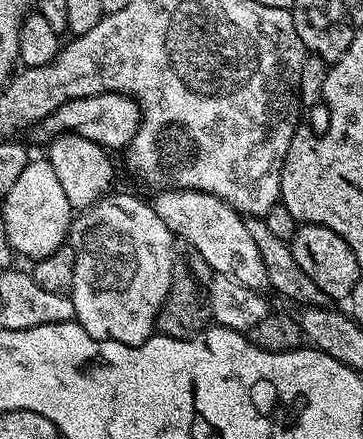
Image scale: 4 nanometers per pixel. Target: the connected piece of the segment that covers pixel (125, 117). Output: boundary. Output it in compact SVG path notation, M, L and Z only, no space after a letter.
M103 92L93 96L83 96L77 100L67 100L58 110L54 110L45 120L35 125L36 136L43 142L51 141L52 137L63 132L73 132L87 140L93 140L106 150L112 148L127 149L129 142L136 137L140 129L140 107L135 99L123 96L120 92Z

